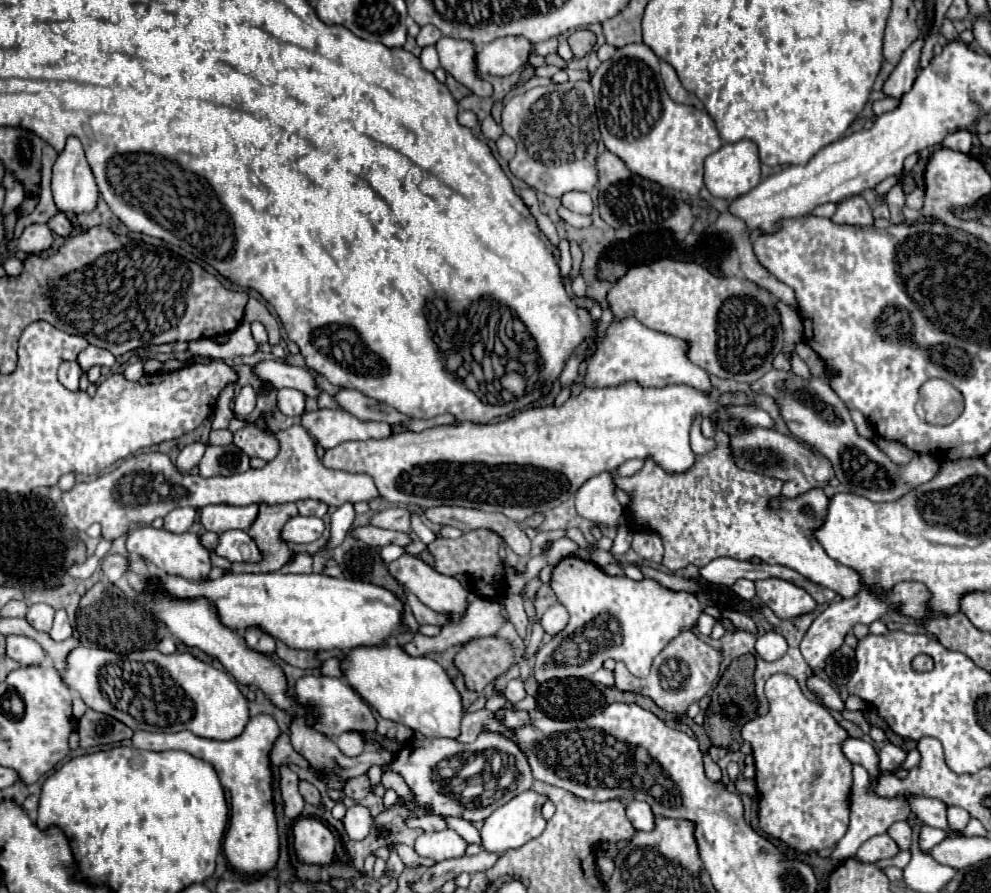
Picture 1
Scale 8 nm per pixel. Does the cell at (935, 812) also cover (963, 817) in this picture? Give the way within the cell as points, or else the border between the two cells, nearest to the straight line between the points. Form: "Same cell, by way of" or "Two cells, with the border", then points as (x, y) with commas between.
Two cells, with the border (946, 808), (946, 816), (949, 825), (953, 829), (962, 830)

